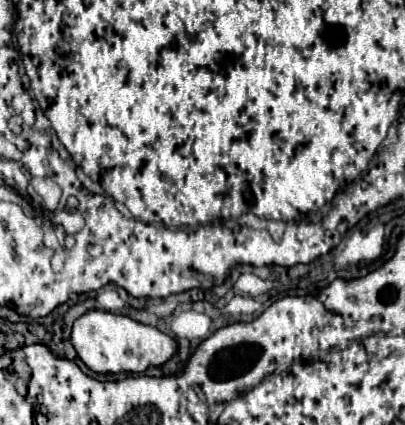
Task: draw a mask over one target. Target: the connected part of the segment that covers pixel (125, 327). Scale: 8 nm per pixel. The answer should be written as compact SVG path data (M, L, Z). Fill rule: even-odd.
M90 310L74 322L70 342L74 344L80 360L96 374L142 374L144 370L158 368L178 354L178 342L154 326L140 324L128 316L118 316L106 310Z

